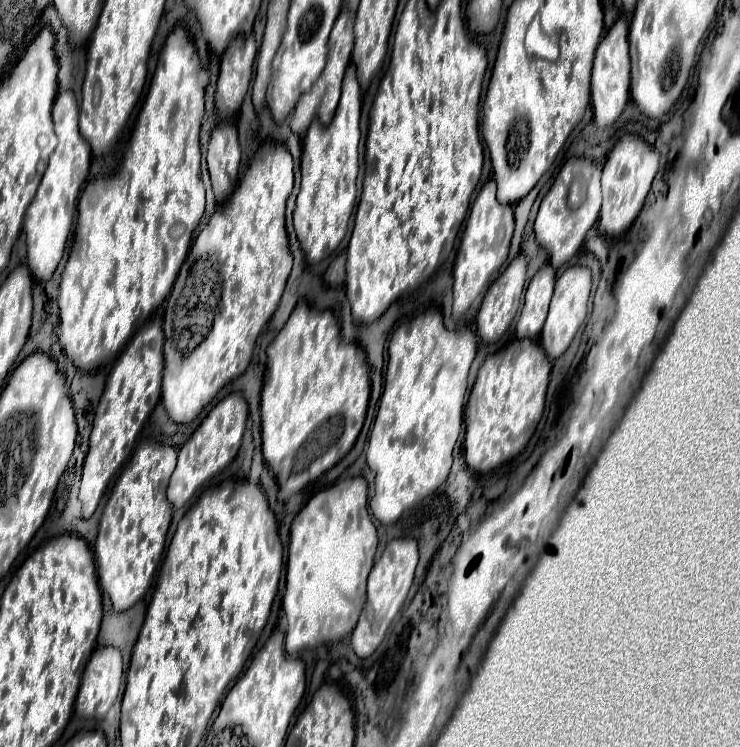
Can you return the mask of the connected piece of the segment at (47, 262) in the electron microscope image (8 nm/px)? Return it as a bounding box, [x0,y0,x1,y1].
[24,91,90,281]

